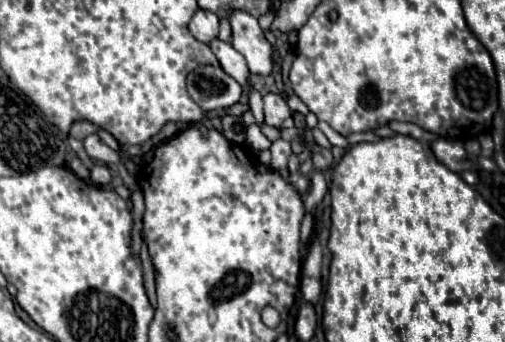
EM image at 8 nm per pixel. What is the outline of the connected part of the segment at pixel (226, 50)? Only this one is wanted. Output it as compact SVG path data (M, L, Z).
M213 39L209 43L209 47L211 47L213 55L217 57L217 61L221 63L221 67L223 67L225 73L229 73L241 85L245 85L249 81L249 69L247 69L245 57L241 53L237 53L231 43L225 43L221 39Z

